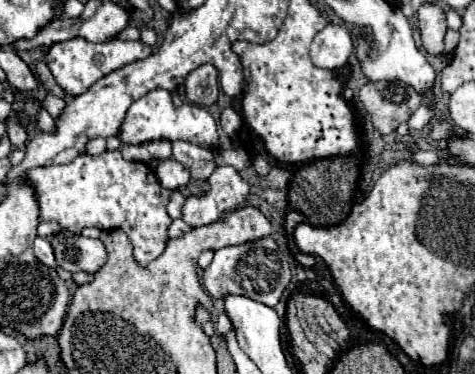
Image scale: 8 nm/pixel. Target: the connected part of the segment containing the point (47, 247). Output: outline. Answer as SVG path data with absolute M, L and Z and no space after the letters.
M37 237L37 239L35 239L35 245L33 245L33 251L35 251L35 255L37 255L37 259L39 259L41 263L45 263L47 267L55 267L53 247L51 247L51 243L49 243L47 239Z

